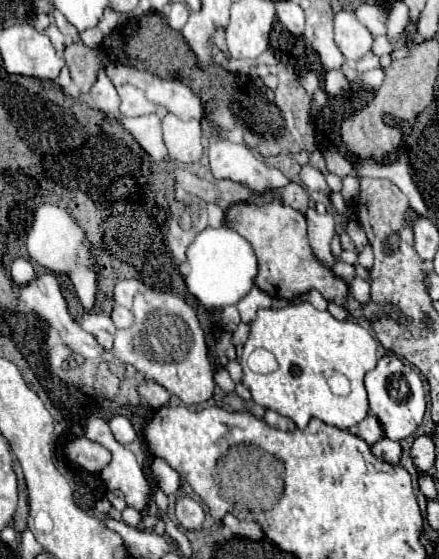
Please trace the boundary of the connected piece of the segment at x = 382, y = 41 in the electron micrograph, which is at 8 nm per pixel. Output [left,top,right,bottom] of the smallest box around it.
[372,37,400,55]

